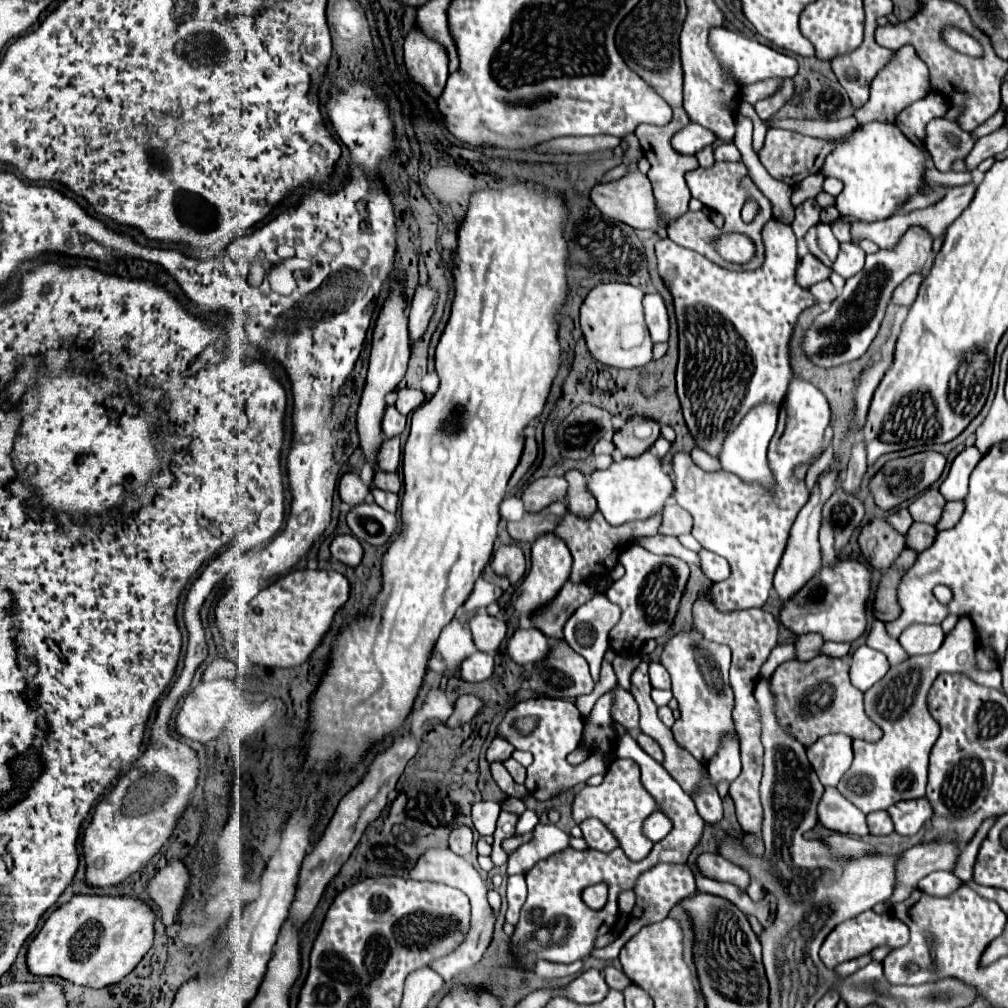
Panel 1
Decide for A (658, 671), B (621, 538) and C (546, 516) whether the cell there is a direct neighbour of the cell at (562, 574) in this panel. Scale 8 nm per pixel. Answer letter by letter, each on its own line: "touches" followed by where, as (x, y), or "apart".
A: apart
B: touches (568, 549)
C: touches (542, 534)

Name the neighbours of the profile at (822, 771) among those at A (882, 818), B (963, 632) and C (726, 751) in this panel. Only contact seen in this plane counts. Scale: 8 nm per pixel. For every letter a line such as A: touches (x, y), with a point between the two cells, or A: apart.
A: apart
B: touches (850, 764)
C: apart

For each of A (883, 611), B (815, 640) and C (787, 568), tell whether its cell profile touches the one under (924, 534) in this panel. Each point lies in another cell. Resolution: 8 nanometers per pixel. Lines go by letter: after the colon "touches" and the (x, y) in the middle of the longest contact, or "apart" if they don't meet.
A: touches (912, 549)
B: apart
C: apart

